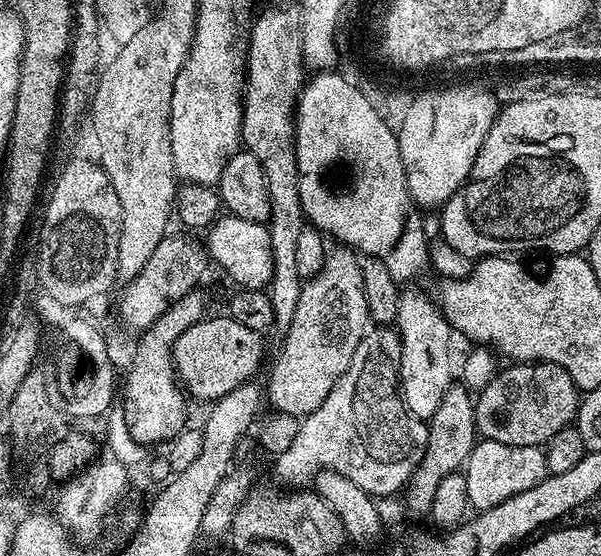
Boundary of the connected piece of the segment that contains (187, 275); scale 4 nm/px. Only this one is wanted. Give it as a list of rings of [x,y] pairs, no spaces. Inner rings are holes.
[[[164,236],[162,243],[154,247],[154,255],[150,255],[146,267],[142,267],[142,271],[138,271],[133,281],[123,286],[124,294],[120,297],[120,321],[128,329],[149,329],[160,318],[162,311],[170,307],[170,303],[178,303],[178,299],[197,288],[201,284],[200,280],[208,273],[210,254],[207,248],[192,238],[195,236],[172,236]]]

